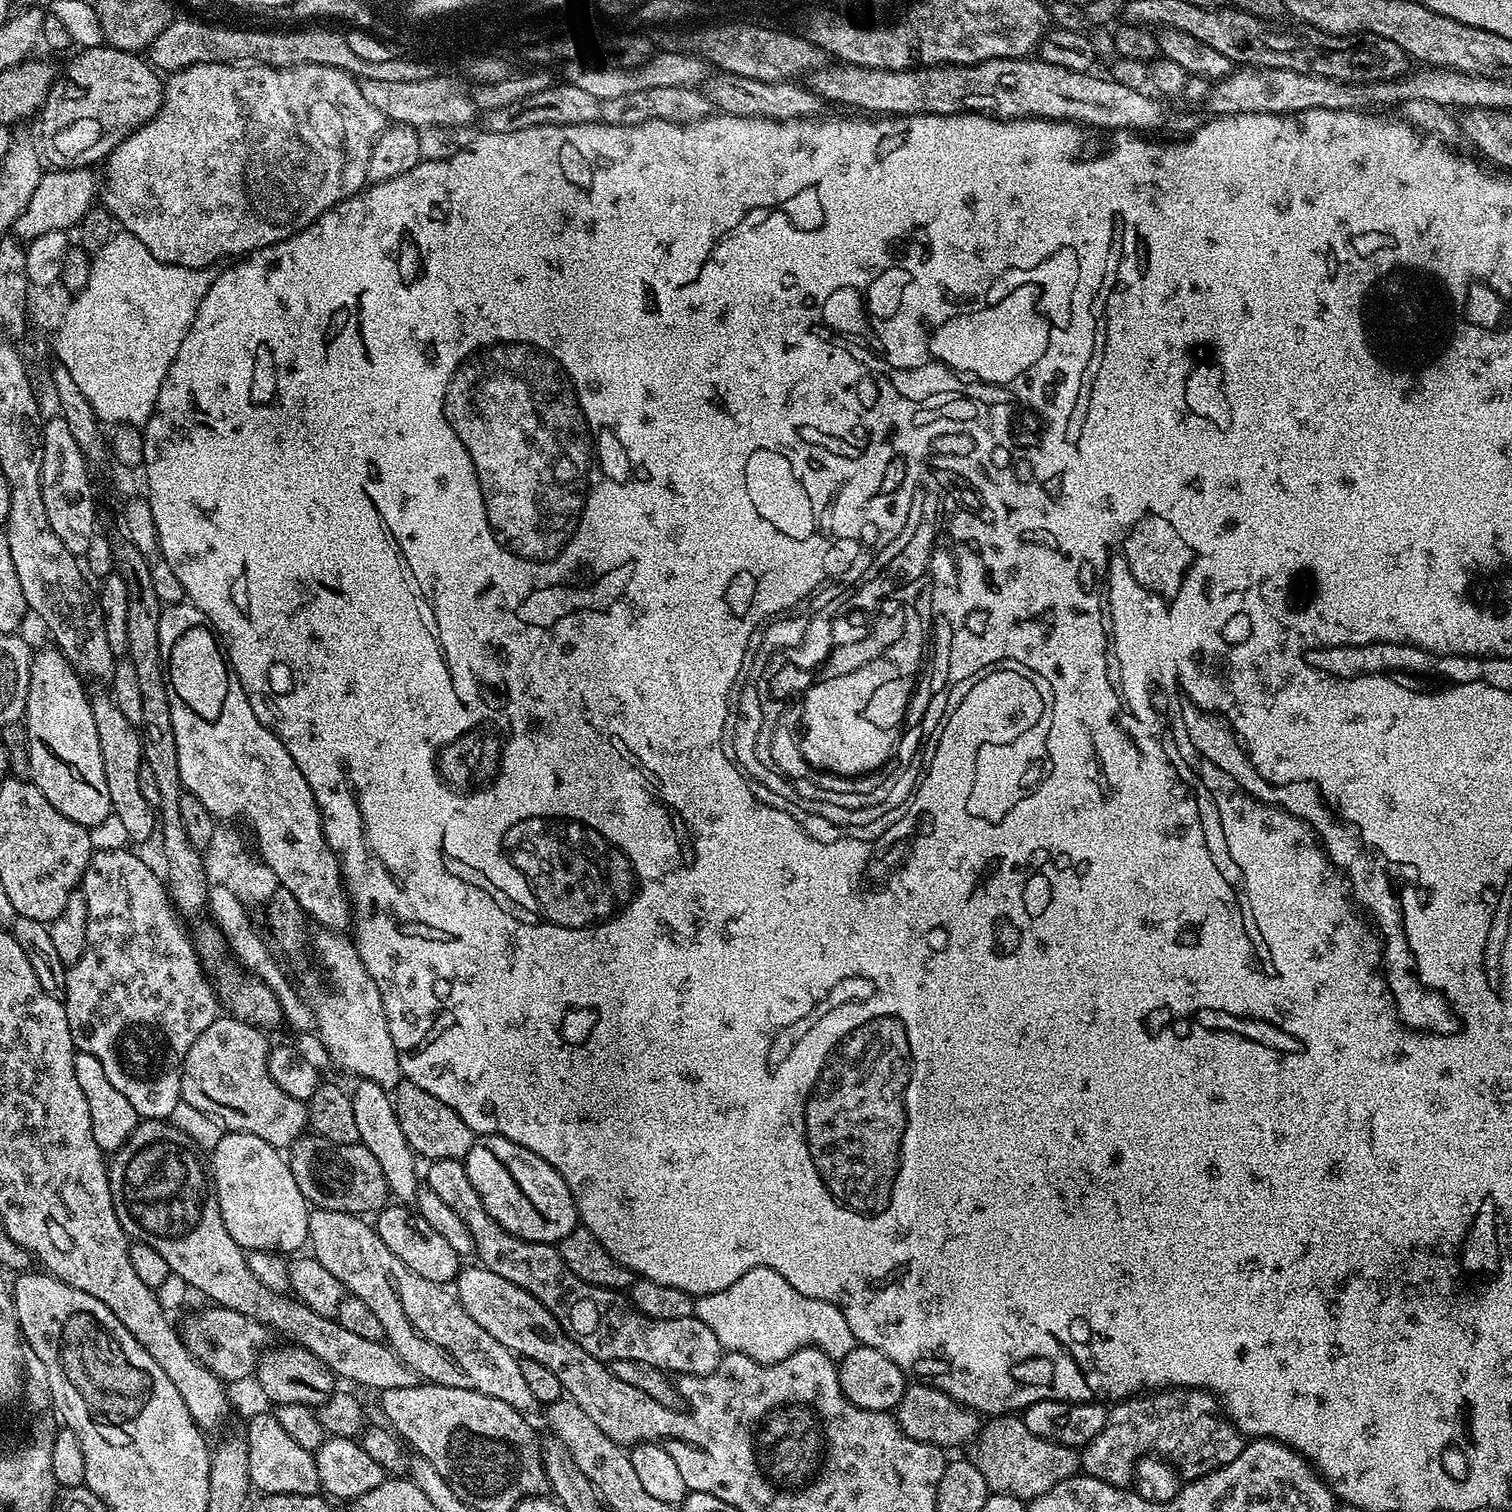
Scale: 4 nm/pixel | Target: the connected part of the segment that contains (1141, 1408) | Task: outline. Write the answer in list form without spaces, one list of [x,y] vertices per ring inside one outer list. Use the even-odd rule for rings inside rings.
[[[1164,1386],[1147,1394],[1133,1394],[1113,1403],[1108,1408],[1106,1426],[1102,1426],[1102,1434],[1095,1436],[1080,1452],[1080,1466],[1085,1476],[1093,1476],[1116,1488],[1128,1488],[1133,1483],[1134,1469],[1141,1457],[1157,1452],[1171,1461],[1176,1472],[1185,1481],[1190,1481],[1234,1462],[1234,1458],[1242,1454],[1245,1443],[1244,1433],[1229,1419],[1221,1401],[1207,1388]]]

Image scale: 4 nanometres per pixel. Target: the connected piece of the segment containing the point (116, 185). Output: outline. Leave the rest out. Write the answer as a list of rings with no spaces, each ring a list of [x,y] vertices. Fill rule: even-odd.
[[[195,64],[167,77],[164,84],[164,104],[156,117],[141,124],[107,156],[108,193],[105,194],[103,203],[112,213],[115,223],[123,231],[138,238],[138,242],[142,242],[142,246],[146,246],[146,250],[150,250],[150,254],[154,254],[154,258],[158,258],[163,264],[207,268],[215,265],[215,260],[224,260],[227,256],[240,258],[258,248],[288,240],[294,233],[308,228],[323,212],[329,212],[341,200],[357,195],[368,180],[368,163],[376,137],[382,135],[385,127],[384,115],[374,110],[370,102],[366,102],[360,81],[334,66],[303,64],[297,68],[267,68],[265,64]]]

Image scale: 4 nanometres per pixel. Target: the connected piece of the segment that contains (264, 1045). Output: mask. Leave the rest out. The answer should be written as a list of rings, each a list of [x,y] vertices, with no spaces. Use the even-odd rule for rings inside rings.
[[[227,1014],[217,1015],[216,1020],[210,1022],[210,1026],[206,1026],[206,1030],[198,1034],[198,1038],[194,1038],[194,1046],[190,1046],[186,1054],[180,1075],[180,1095],[183,1103],[212,1116],[227,1131],[254,1134],[262,1138],[262,1142],[266,1142],[271,1148],[288,1150],[294,1141],[305,1135],[309,1127],[308,1106],[305,1101],[290,1098],[290,1094],[286,1094],[286,1090],[281,1090],[278,1082],[270,1078],[268,1065],[270,1043],[268,1044],[264,1036],[267,1035],[253,1024],[235,1020],[233,1016]]]

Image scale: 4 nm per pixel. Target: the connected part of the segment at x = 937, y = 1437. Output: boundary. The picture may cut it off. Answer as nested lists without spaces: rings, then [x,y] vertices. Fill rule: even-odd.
[[[927,1382],[912,1383],[905,1387],[902,1398],[894,1409],[896,1422],[905,1434],[918,1442],[926,1442],[945,1450],[960,1448],[963,1444],[971,1445],[975,1441],[980,1435],[982,1420],[973,1408],[958,1403],[950,1394]]]

